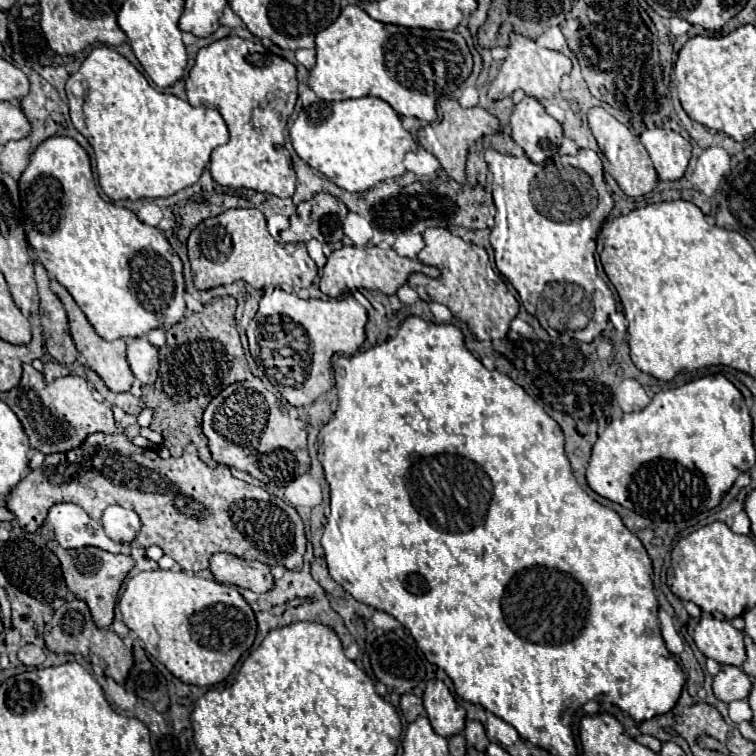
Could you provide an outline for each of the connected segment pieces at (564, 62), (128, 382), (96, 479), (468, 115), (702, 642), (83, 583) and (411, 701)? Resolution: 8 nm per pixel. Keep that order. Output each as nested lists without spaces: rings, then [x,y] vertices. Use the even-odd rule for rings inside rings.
[[[510,34],[508,58],[504,60],[496,80],[490,84],[488,98],[490,100],[502,100],[518,88],[522,88],[528,96],[532,96],[536,100],[552,98],[558,92],[562,76],[568,74],[570,70],[572,70],[572,62],[568,56],[554,52],[554,50],[548,50],[548,48],[540,48],[532,38],[526,38],[522,34]]]
[[[56,280],[50,282],[50,288],[52,288],[52,292],[62,300],[62,304],[64,304],[64,308],[66,308],[66,314],[68,314],[68,320],[70,320],[72,340],[74,340],[78,352],[86,358],[86,366],[90,366],[90,368],[104,380],[104,384],[106,384],[110,390],[114,390],[114,392],[126,392],[126,390],[130,390],[130,386],[132,386],[132,382],[134,382],[134,374],[132,374],[132,370],[130,370],[130,366],[128,366],[128,360],[126,360],[126,344],[124,344],[124,340],[106,342],[104,338],[100,338],[100,336],[96,334],[96,330],[92,328],[92,324],[88,322],[88,318],[84,316],[84,312],[78,308],[78,304],[74,302],[74,298],[70,296],[70,292],[68,292],[60,282],[56,282]]]
[[[124,432],[116,434],[90,434],[78,448],[68,452],[48,454],[40,468],[30,470],[26,478],[10,492],[6,500],[6,508],[18,518],[20,526],[26,532],[36,532],[36,528],[46,520],[50,506],[58,502],[72,502],[82,506],[90,518],[100,520],[102,512],[110,504],[120,504],[124,508],[132,508],[140,520],[142,528],[136,536],[136,544],[148,548],[158,544],[164,554],[172,556],[186,572],[200,572],[208,568],[208,558],[216,552],[228,552],[234,556],[244,556],[248,560],[260,560],[268,566],[284,566],[288,570],[300,570],[302,558],[306,552],[306,536],[304,524],[298,512],[282,498],[268,494],[266,490],[246,484],[230,474],[228,466],[208,468],[196,452],[194,444],[188,444],[180,458],[160,458],[152,448],[134,446]]]
[[[440,100],[440,108],[442,108],[442,120],[436,126],[436,136],[442,142],[444,150],[446,150],[446,158],[440,160],[440,166],[446,170],[446,174],[456,180],[458,184],[466,184],[466,156],[468,156],[468,148],[470,144],[474,144],[477,140],[486,135],[492,135],[501,128],[497,118],[486,112],[484,108],[476,106],[476,108],[462,108],[456,100]]]
[[[704,612],[692,638],[706,658],[720,664],[742,666],[746,660],[744,636],[728,620],[716,620],[712,614]]]
[[[56,540],[48,542],[48,548],[58,556],[60,564],[62,564],[62,574],[64,574],[68,590],[88,604],[94,624],[98,628],[108,628],[114,618],[114,604],[116,604],[120,584],[126,578],[126,574],[132,570],[134,560],[128,554],[110,554],[110,552],[104,552],[94,546],[88,546],[82,552],[64,550]]]
[[[412,692],[404,694],[404,696],[402,696],[402,700],[400,700],[400,710],[402,710],[402,714],[404,714],[404,718],[406,718],[408,722],[414,722],[414,720],[424,712],[422,698],[414,696]]]

